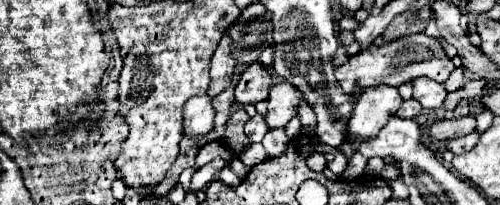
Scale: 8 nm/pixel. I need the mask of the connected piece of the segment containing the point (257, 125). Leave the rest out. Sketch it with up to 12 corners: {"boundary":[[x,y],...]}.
{"boundary":[[265,116],[247,120],[245,134],[251,142],[261,142],[267,132]]}

